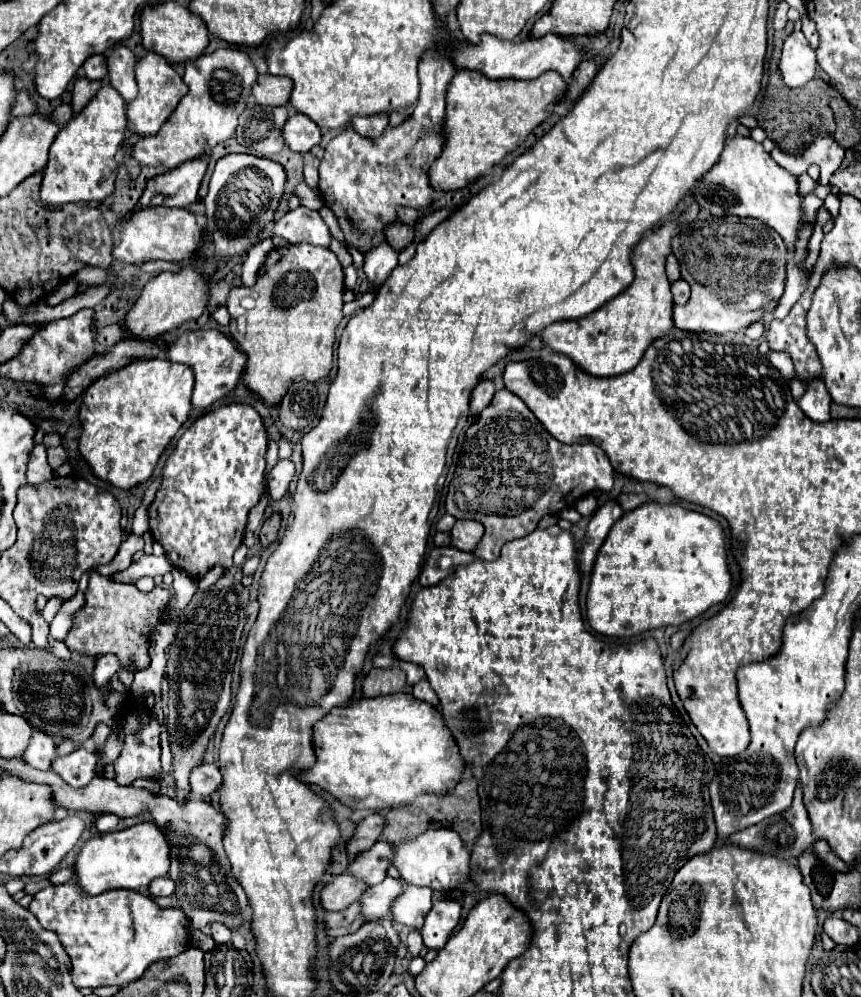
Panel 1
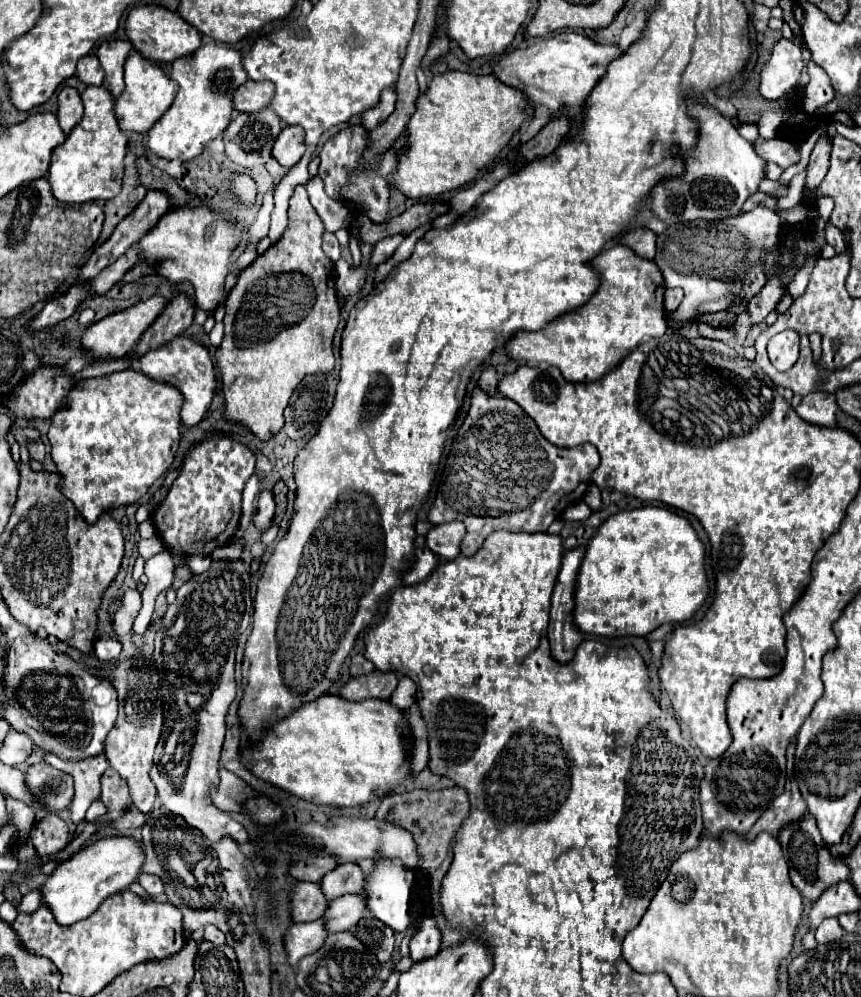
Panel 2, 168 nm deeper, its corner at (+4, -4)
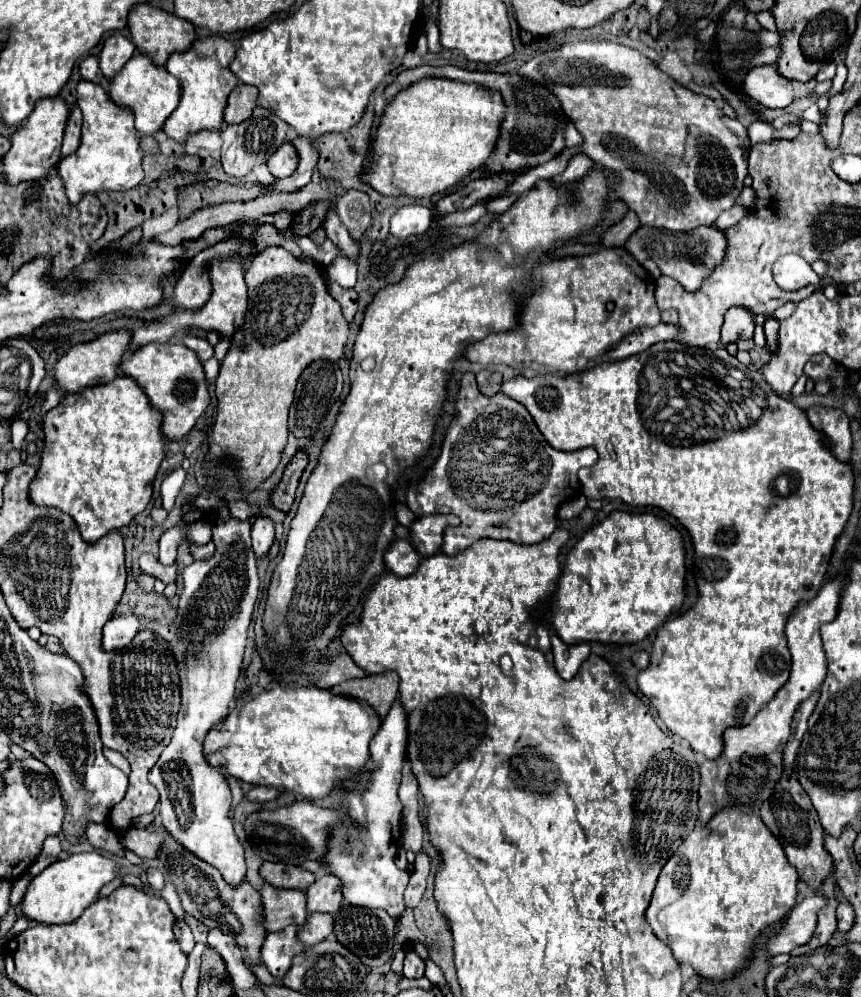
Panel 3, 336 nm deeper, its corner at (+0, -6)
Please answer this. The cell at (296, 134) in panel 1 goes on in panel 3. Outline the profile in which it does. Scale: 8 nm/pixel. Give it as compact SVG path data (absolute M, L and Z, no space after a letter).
M285 142L283 148L277 148L275 154L271 156L271 160L267 162L267 166L275 178L291 176L293 170L297 168L297 164L299 164L299 154L291 142Z

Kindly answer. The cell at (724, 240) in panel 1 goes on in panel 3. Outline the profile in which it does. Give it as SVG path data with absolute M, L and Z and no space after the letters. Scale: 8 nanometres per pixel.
M641 226L627 240L625 248L639 264L643 264L647 258L651 258L659 266L663 276L677 280L687 292L695 292L703 284L703 280L707 280L707 276L711 276L713 264L723 262L727 238L725 238L725 230L721 230L717 226L703 226L703 228L695 228L691 232L671 232L671 230L659 230L653 226Z

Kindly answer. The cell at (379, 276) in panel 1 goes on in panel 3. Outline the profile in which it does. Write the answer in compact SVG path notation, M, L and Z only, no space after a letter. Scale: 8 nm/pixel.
M403 206L391 218L391 236L409 238L423 234L433 220L433 210L425 206Z

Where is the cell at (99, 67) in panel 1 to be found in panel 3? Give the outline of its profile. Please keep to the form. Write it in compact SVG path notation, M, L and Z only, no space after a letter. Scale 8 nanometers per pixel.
M89 56L89 58L85 58L85 60L81 62L79 70L81 70L81 76L83 76L85 80L97 82L97 84L103 80L103 74L99 72L99 60L97 60L95 56Z

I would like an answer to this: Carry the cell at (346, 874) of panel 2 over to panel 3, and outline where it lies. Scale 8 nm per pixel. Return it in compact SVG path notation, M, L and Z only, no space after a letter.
M325 874L307 888L307 910L309 912L339 912L343 904L341 880L335 874Z

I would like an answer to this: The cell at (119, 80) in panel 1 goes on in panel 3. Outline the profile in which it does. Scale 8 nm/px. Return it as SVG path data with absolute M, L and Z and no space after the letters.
M113 34L105 40L103 50L99 54L101 62L101 72L105 74L107 80L113 80L113 76L125 66L125 62L135 54L135 44L123 34Z

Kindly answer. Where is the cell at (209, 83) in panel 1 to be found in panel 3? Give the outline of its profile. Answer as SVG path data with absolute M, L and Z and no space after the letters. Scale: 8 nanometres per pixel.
M211 36L199 38L187 52L169 56L165 68L181 82L181 102L163 126L163 132L171 140L185 144L191 136L195 136L201 130L221 130L227 98L231 90L239 84L239 78L229 68L231 60L235 60L235 52L237 48L233 42L221 36Z

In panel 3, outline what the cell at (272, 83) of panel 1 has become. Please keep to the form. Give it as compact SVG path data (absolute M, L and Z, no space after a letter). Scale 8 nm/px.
M239 84L231 94L225 108L225 122L227 124L239 124L247 118L251 118L253 108L257 106L259 90L251 88L249 84Z

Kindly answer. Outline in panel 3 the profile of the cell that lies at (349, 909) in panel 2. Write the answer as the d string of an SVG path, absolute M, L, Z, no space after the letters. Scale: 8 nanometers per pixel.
M313 912L311 916L307 916L307 922L303 926L299 926L299 940L311 948L317 942L329 938L333 934L333 924L335 924L335 916L333 914L321 914L321 912Z

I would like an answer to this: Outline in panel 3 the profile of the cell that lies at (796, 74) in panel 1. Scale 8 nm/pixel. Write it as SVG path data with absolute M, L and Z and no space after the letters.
M773 64L755 66L747 72L743 90L749 98L757 100L767 108L785 108L793 102L793 84L785 76L779 76L779 70Z

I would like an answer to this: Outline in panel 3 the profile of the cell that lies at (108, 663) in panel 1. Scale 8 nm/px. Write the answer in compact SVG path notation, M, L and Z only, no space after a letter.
M133 614L115 616L103 626L103 650L115 652L125 648L139 632L139 622Z

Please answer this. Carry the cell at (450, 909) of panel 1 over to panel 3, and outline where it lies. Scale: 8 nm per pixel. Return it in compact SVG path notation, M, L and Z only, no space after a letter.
M407 952L403 976L407 978L421 978L425 974L425 960L417 952Z

